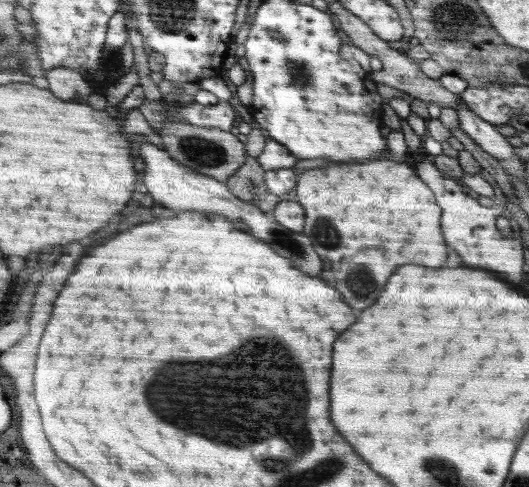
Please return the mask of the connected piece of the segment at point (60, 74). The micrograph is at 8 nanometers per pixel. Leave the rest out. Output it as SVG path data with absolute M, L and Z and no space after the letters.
M59 67L51 69L48 72L46 85L56 93L58 99L86 99L94 93L92 85L90 85L81 73L73 69Z

